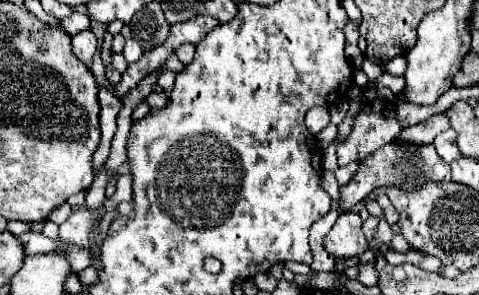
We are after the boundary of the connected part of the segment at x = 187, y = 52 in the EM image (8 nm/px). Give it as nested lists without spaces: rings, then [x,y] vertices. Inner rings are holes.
[[[187,43],[187,45],[181,45],[181,47],[177,49],[177,53],[175,53],[175,55],[179,57],[179,61],[181,61],[181,63],[189,65],[189,63],[193,61],[193,55],[195,55],[195,45],[193,45],[193,43]]]

